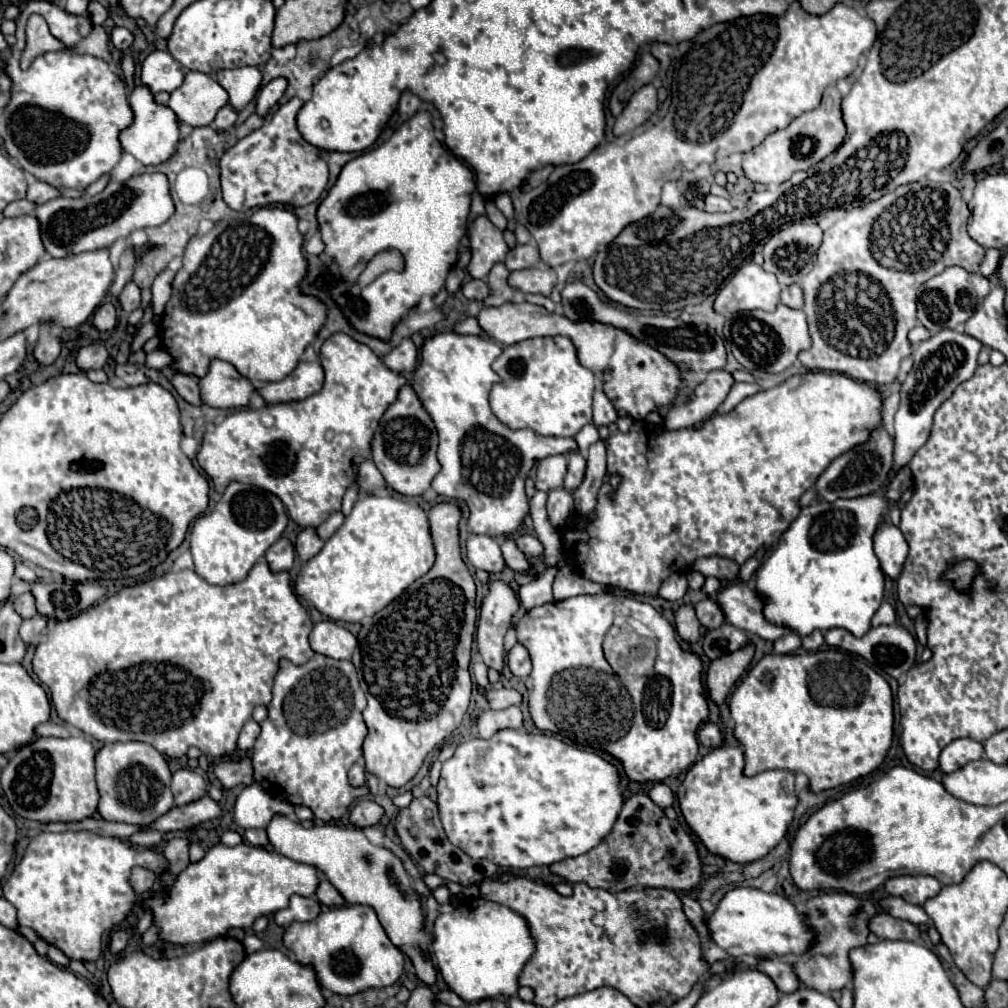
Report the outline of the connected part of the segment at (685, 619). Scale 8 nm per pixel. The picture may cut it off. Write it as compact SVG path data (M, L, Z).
M683 604L675 616L675 626L677 626L677 634L681 636L681 640L685 642L697 642L699 640L699 620L695 616L695 608Z

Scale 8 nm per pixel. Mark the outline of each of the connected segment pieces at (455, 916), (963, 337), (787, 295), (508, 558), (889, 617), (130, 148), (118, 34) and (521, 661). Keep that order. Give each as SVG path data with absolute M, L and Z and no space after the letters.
M467 898L453 912L439 914L433 934L437 968L447 986L467 1002L517 994L517 978L525 962L535 954L535 942L525 918L485 898Z
M951 328L937 332L915 346L915 364L901 384L901 404L895 414L895 468L905 466L927 442L935 410L953 394L961 382L973 376L981 346L983 344L977 342L977 338L969 338L969 334L955 332Z
M797 284L783 288L781 302L787 304L789 308L803 308L803 290Z
M507 538L503 544L501 544L501 552L503 552L503 558L505 558L505 564L515 570L515 572L523 572L529 568L529 562L525 558L525 554L515 546L515 542L511 538Z
M883 602L881 606L879 606L879 610L875 612L875 616L873 616L873 626L881 626L881 624L893 624L895 622L895 610L893 610L893 606L889 604L889 602Z
M137 86L131 92L129 106L133 110L133 124L127 126L125 130L121 130L121 134L119 134L121 148L145 166L161 164L161 162L169 160L179 144L179 122L177 122L177 116L173 114L173 110L167 106L159 106L153 100L153 94L149 92L147 86Z
M115 26L113 32L111 32L111 42L113 42L113 46L119 48L119 50L123 50L123 52L133 44L133 40L135 40L135 36L133 36L127 28Z
M515 644L507 656L507 666L511 670L513 676L519 676L519 678L525 678L529 676L531 672L531 658L529 658L529 652L525 646L521 644Z

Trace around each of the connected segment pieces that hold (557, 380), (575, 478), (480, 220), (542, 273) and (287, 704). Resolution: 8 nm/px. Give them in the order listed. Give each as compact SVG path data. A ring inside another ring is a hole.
M567 336L531 338L531 340L523 340L519 344L507 346L503 350L503 354L495 360L493 368L501 376L501 382L495 384L489 394L491 410L509 428L513 428L513 430L531 428L543 436L567 438L567 436L575 436L585 424L593 422L591 402L593 402L593 390L597 386L597 380L589 368L581 366L581 362L577 358L577 348Z
M571 450L567 454L567 462L569 464L567 464L567 474L565 474L565 488L575 490L585 476L585 458L581 456L581 452Z
M477 216L469 224L467 232L469 232L469 250L471 250L471 262L467 270L473 278L485 280L493 264L505 262L509 248L503 240L503 232L495 228L487 216Z
M525 268L519 272L511 272L507 284L523 294L543 294L549 298L553 286L557 284L557 274L545 268Z
M321 654L305 666L295 666L289 660L281 660L281 668L275 676L273 700L267 708L269 716L261 722L261 734L253 746L251 756L255 782L265 792L273 794L273 798L281 798L295 806L309 806L317 820L329 822L341 818L355 798L369 792L365 786L353 788L347 782L347 772L361 758L361 744L367 734L367 726L361 718L361 712L365 708L365 694L359 688L353 664L349 660L333 660Z

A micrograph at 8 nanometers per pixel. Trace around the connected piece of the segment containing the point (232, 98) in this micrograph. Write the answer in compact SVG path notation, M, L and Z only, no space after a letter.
M243 66L233 70L219 70L217 82L227 90L229 104L235 112L241 112L253 98L261 84L261 72L255 66Z

